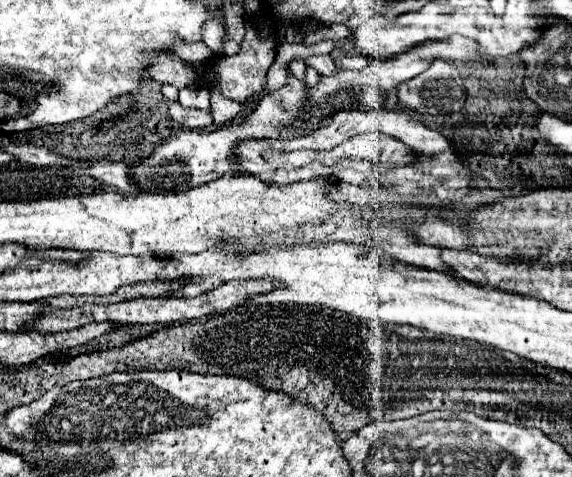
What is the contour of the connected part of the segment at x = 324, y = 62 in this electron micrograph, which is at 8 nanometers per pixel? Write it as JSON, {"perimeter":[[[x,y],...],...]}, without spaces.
{"perimeter":[[[318,55],[318,57],[308,57],[306,65],[314,67],[320,75],[328,75],[328,73],[338,73],[338,67],[334,63],[334,59],[330,55]]]}

